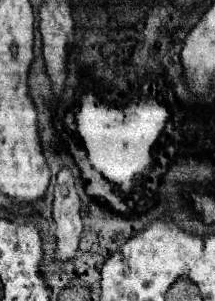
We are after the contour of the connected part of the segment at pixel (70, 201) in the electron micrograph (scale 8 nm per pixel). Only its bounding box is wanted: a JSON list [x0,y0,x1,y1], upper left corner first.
[54,167,82,261]

